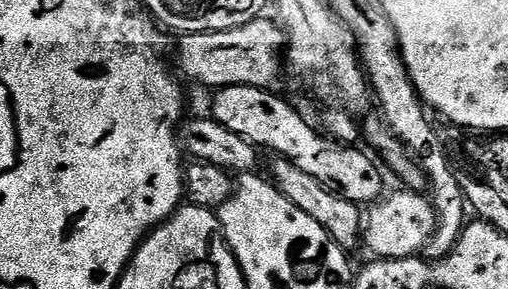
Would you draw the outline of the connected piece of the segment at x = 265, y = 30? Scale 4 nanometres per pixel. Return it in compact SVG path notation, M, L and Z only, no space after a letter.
M260 17L237 29L224 31L193 31L183 33L179 39L179 71L184 80L192 79L203 87L218 89L233 85L274 88L279 79L281 52L285 36L278 22Z

